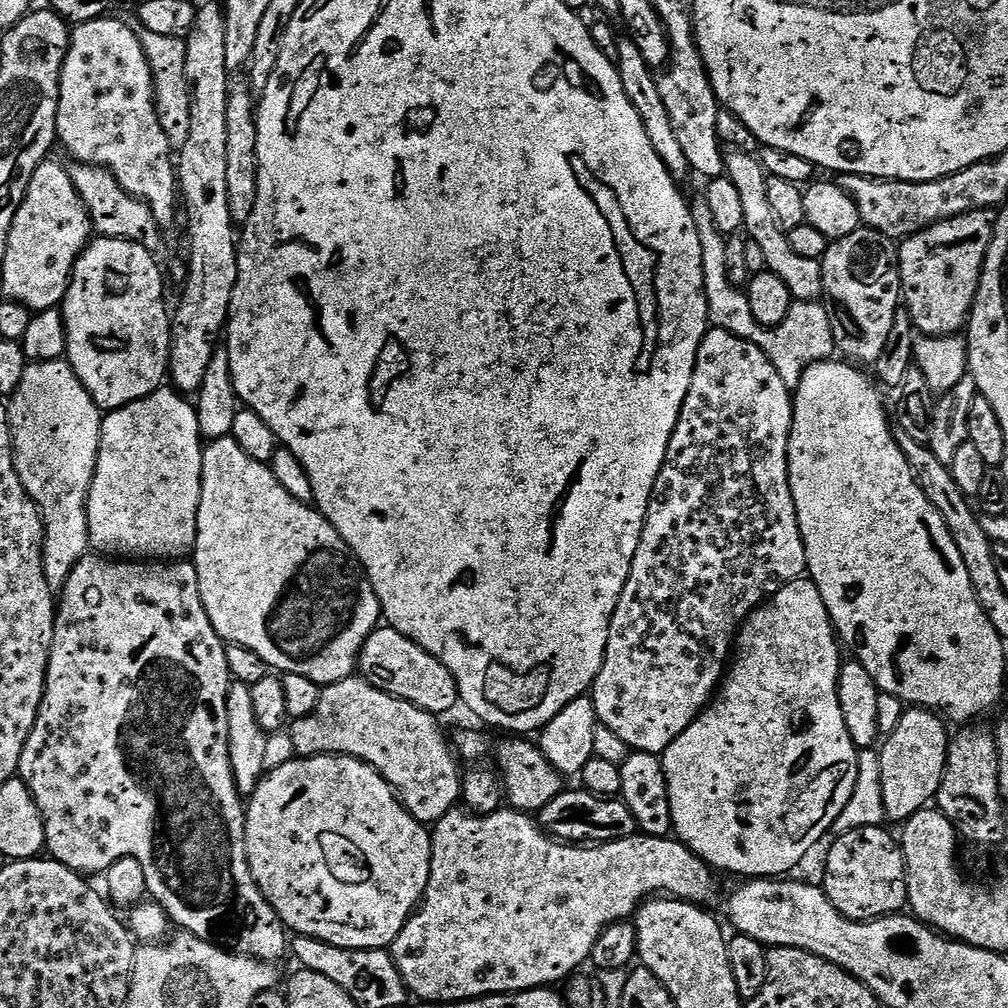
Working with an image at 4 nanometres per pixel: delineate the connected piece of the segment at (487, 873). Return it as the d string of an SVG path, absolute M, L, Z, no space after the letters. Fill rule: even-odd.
M453 810L447 812L434 825L431 834L432 861L424 899L416 911L408 917L402 934L398 934L398 938L390 946L390 951L400 970L400 976L403 977L415 999L417 996L418 999L429 1000L432 1004L444 1003L456 1006L461 1000L478 1000L481 996L503 996L510 992L529 992L532 988L556 986L559 980L567 981L577 971L575 968L579 964L589 963L594 946L605 928L635 917L645 902L663 894L674 900L687 900L704 906L709 903L707 900L712 900L716 896L713 869L709 868L699 856L695 856L685 844L680 843L679 839L667 836L637 834L599 846L573 846L567 842L553 840L529 813L515 810L492 812L489 816L465 814L463 811Z

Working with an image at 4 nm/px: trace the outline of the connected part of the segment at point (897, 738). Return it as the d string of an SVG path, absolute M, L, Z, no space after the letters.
M909 707L894 730L883 741L879 749L880 785L885 817L902 824L916 812L927 807L937 799L942 786L943 774L947 768L950 735L949 725L942 719L941 713L930 708Z

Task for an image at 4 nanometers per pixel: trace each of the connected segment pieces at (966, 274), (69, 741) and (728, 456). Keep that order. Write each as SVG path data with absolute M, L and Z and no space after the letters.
M991 211L967 212L949 220L939 220L937 224L931 224L929 228L909 236L899 245L902 296L917 333L926 336L950 336L959 333L967 325L972 305L976 303L980 275L984 272L984 263L995 229L996 222Z
M89 554L83 557L76 564L72 573L68 575L68 581L64 584L62 595L58 600L58 611L56 613L56 633L52 639L52 651L48 653L48 678L44 687L44 698L40 707L40 714L36 719L34 730L22 750L20 759L19 779L23 780L24 785L32 791L34 802L44 819L44 842L51 859L58 863L73 868L75 872L89 874L88 872L107 873L110 866L114 866L119 860L134 859L142 866L146 874L146 886L148 896L155 903L159 904L177 929L183 930L187 935L197 936L200 940L205 940L218 948L223 948L225 952L231 952L238 956L249 956L252 960L266 960L269 962L280 962L280 959L290 952L290 936L284 927L284 923L278 918L278 914L266 902L262 890L258 890L258 882L254 882L254 874L250 870L250 862L246 854L246 826L244 818L246 815L246 804L240 792L236 789L234 780L234 770L230 764L230 718L228 717L228 692L233 686L233 678L226 662L226 644L221 640L220 635L214 630L210 622L210 614L206 614L206 606L202 606L202 590L198 586L198 570L192 562L133 562L128 558L105 558L100 554Z
M709 327L703 343L700 344L696 369L692 371L690 390L686 394L686 402L680 411L674 434L670 438L664 465L652 491L648 517L644 523L642 538L638 542L638 554L632 563L630 578L622 590L620 601L614 610L614 618L610 622L604 665L590 689L590 699L596 708L597 721L603 727L614 730L614 734L618 734L618 738L622 738L622 742L626 742L629 749L663 754L695 722L697 716L713 699L725 675L726 665L729 663L741 623L747 620L748 615L760 607L769 596L773 596L783 584L801 579L805 575L808 566L806 550L802 542L800 523L788 477L788 447L792 433L793 403L793 393L786 386L786 382L782 382L782 374L778 374L774 362L770 362L768 355L758 345L736 337L733 332L728 332L725 328Z

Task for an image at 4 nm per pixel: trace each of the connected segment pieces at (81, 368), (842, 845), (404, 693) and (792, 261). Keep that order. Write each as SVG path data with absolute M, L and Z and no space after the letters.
M100 236L93 239L88 247L81 252L76 260L76 269L72 271L72 280L68 283L68 293L64 296L62 305L68 334L66 359L72 365L74 374L78 374L82 386L86 386L86 390L92 395L96 405L105 413L110 413L116 408L125 408L130 402L138 402L142 398L154 394L169 379L168 360L172 349L172 326L174 320L170 315L170 308L168 312L167 306L164 305L164 276L160 273L160 264L156 261L156 255L157 253L153 249L142 246L138 242Z
M887 827L859 828L853 832L837 835L828 861L824 864L822 887L830 898L834 910L838 910L851 920L878 920L882 916L899 913L908 903L908 866L904 862L901 841L887 832Z
M381 626L373 632L360 651L358 672L378 690L390 694L399 700L410 702L437 718L443 717L443 712L451 710L455 704L461 703L458 682L454 682L454 674L434 658L422 646L410 642L406 634L398 634L398 630Z
M735 150L725 151L724 163L728 166L737 163L736 173L731 179L738 186L738 194L742 194L743 231L748 232L746 234L748 240L758 242L758 246L762 246L762 254L766 254L766 262L768 263L767 271L780 277L785 286L789 288L793 301L819 301L826 292L824 288L824 265L819 260L802 258L802 254L798 254L794 251L794 246L790 246L787 231L778 222L774 209L770 206L770 197L767 194L769 174L765 171L763 164L750 154L742 154Z

